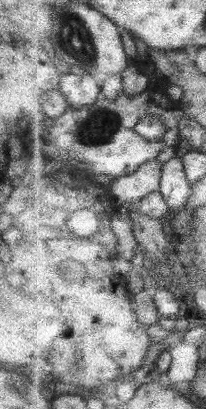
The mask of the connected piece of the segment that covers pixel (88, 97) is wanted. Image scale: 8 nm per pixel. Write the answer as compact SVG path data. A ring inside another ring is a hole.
M64 69L60 90L66 95L72 108L82 108L98 101L102 95L100 85L90 74L77 75Z

